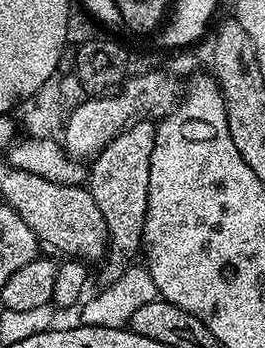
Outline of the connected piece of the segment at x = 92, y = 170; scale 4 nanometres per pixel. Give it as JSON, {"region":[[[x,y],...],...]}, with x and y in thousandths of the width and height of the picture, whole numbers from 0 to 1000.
{"region":[[[525,342],[460,371],[423,411],[396,417],[366,451],[332,474],[332,540],[347,572],[362,572],[362,595],[377,595],[377,618],[392,618],[392,641],[408,652],[415,698],[385,776],[370,784],[370,819],[396,825],[438,813],[475,787],[506,739],[525,736],[540,713],[551,609],[558,606],[558,491],[574,491],[574,422],[589,422],[589,359],[577,345]]]}

